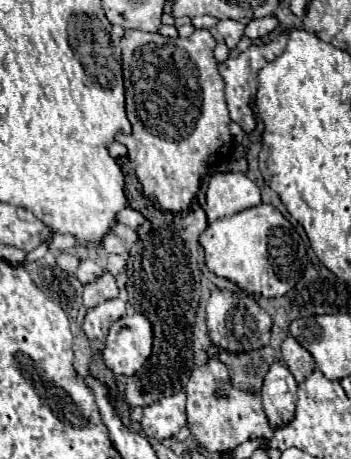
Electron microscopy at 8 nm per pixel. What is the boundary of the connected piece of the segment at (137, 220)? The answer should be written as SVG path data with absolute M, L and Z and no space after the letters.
M125 207L123 211L119 211L119 215L115 217L115 221L123 223L127 227L137 227L137 225L141 225L145 221L145 217L139 211L133 211L131 207Z

